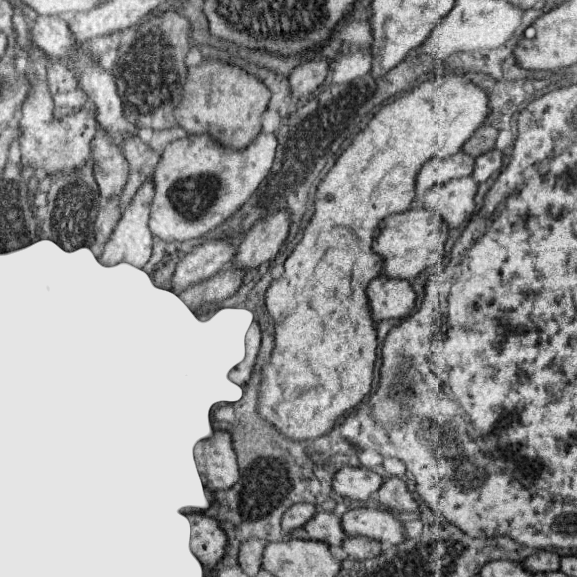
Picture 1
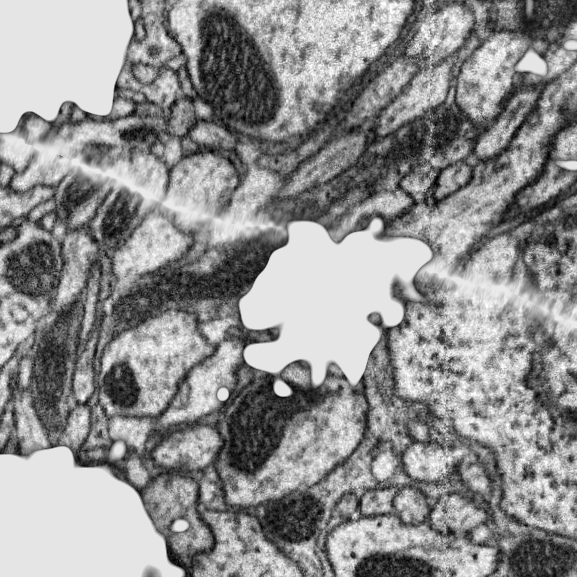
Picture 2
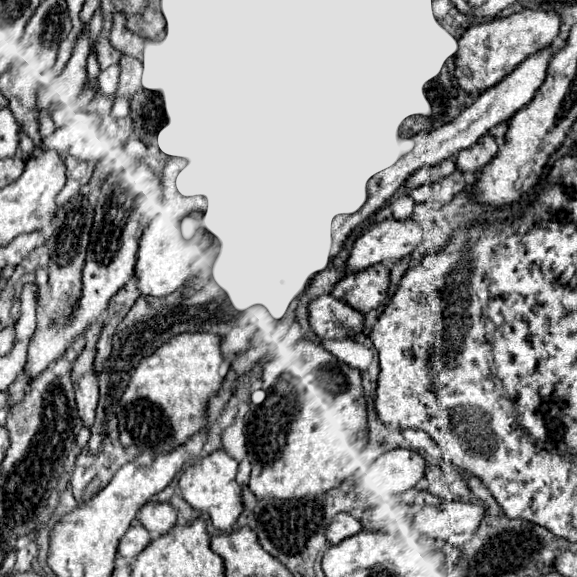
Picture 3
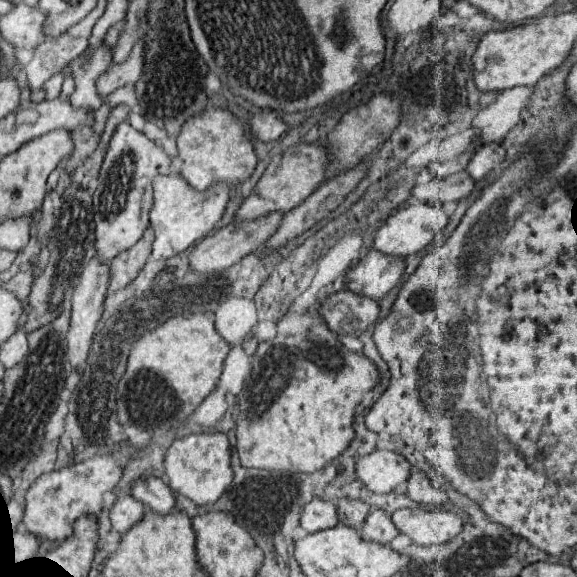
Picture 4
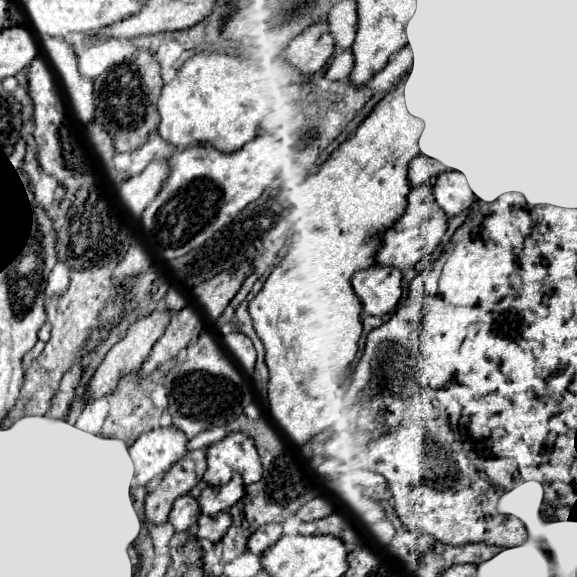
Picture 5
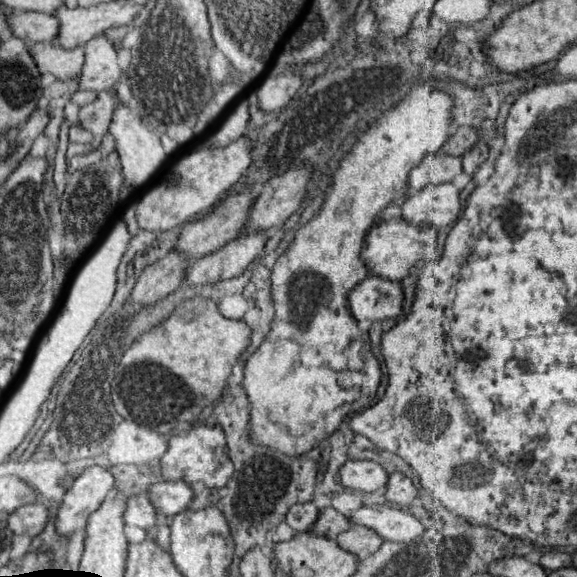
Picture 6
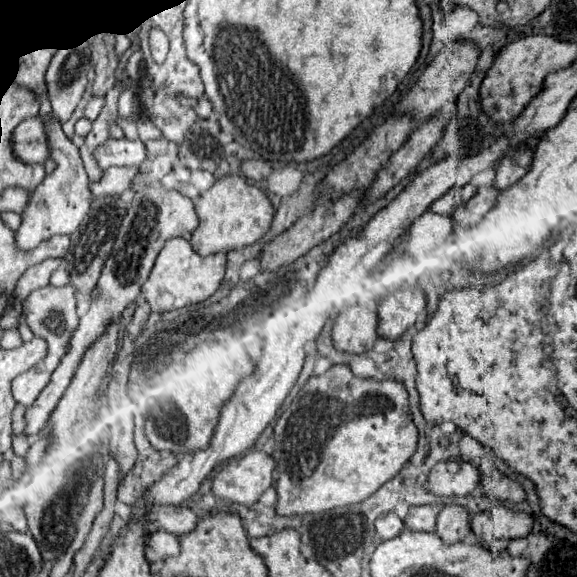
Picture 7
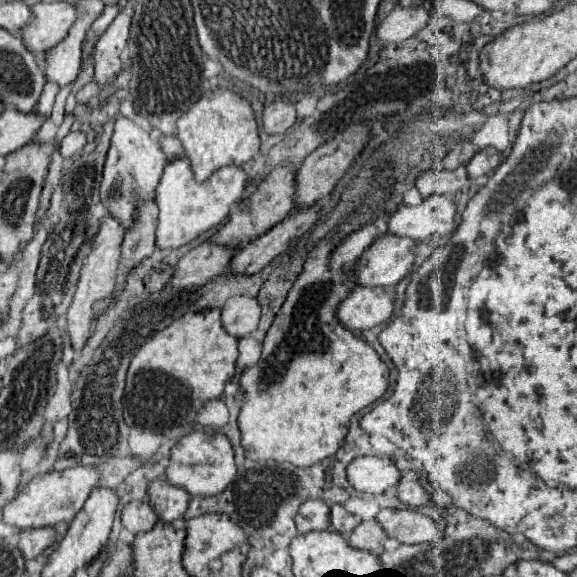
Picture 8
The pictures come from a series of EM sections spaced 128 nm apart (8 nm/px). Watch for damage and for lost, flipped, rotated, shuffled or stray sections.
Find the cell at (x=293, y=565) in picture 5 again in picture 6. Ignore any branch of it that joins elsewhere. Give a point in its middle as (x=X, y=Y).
(x=311, y=560)

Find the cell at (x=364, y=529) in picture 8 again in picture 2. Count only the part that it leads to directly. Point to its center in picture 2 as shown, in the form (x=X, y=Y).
(x=411, y=505)

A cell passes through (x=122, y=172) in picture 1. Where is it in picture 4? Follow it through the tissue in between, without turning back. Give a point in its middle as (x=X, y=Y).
(x=88, y=299)

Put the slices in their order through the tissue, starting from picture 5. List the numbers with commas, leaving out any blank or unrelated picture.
5, 1, 6, 8, 4, 3, 7, 2

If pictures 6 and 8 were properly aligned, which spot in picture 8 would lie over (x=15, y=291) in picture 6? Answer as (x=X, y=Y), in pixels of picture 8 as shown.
(x=2, y=282)

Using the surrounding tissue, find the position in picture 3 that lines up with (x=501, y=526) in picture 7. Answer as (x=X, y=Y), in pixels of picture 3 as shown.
(x=456, y=513)

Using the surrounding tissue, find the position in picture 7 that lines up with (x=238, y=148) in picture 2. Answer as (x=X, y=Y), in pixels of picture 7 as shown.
(x=265, y=183)

